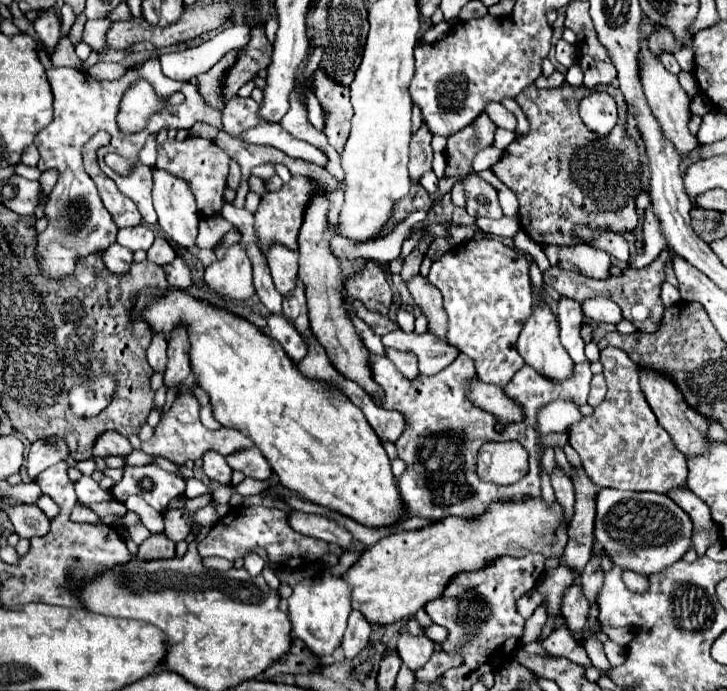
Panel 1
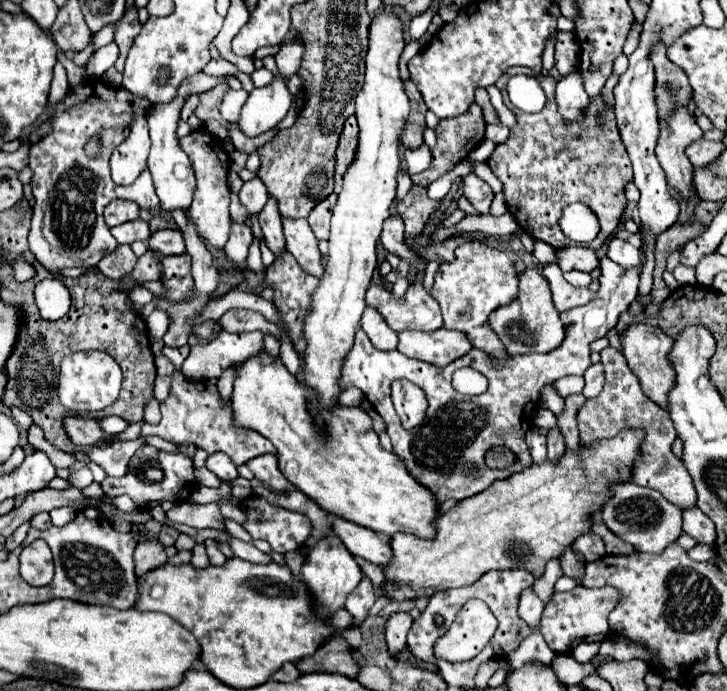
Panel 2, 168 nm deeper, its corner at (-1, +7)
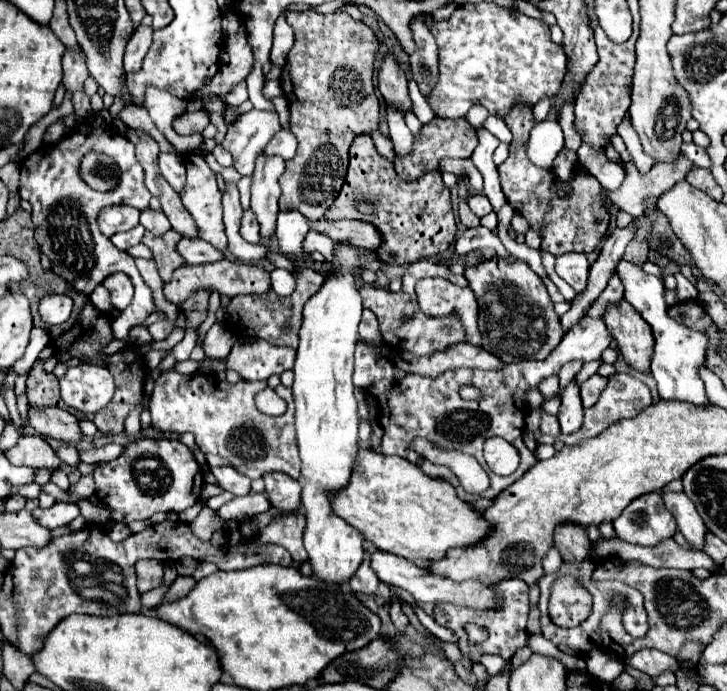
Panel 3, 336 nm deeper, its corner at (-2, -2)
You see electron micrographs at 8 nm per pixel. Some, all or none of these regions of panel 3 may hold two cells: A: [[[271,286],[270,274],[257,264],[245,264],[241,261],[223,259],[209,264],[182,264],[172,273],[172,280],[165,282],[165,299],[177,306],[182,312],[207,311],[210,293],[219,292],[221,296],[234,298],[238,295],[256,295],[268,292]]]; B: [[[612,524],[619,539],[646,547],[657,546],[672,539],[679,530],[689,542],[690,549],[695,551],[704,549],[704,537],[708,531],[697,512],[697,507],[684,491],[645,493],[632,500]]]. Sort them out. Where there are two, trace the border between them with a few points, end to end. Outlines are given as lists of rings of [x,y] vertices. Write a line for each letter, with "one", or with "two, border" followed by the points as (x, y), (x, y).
A: two, border (209, 293), (206, 289), (200, 288), (180, 308)
B: two, border (660, 492), (659, 495), (664, 508), (674, 518), (678, 529)

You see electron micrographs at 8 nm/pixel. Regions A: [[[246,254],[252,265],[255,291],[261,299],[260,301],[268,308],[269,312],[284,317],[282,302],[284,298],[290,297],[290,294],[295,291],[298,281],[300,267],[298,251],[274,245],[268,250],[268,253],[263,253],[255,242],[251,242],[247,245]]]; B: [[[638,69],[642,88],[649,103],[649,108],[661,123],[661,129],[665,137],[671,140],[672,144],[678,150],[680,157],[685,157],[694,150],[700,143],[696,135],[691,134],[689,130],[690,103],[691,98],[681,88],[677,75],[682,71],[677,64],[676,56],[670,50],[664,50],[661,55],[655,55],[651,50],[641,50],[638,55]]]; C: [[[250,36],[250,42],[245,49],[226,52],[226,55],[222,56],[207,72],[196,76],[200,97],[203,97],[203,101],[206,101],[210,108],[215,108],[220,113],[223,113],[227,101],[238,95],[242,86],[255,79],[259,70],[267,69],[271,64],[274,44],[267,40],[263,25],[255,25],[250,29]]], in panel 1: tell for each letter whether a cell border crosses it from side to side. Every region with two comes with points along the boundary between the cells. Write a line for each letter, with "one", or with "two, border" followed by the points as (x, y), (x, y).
A: two, border (266, 253), (265, 261), (268, 265), (274, 288), (283, 298)
B: two, border (659, 55), (660, 61), (676, 75)
C: two, border (240, 51), (224, 76), (222, 94), (227, 100)

